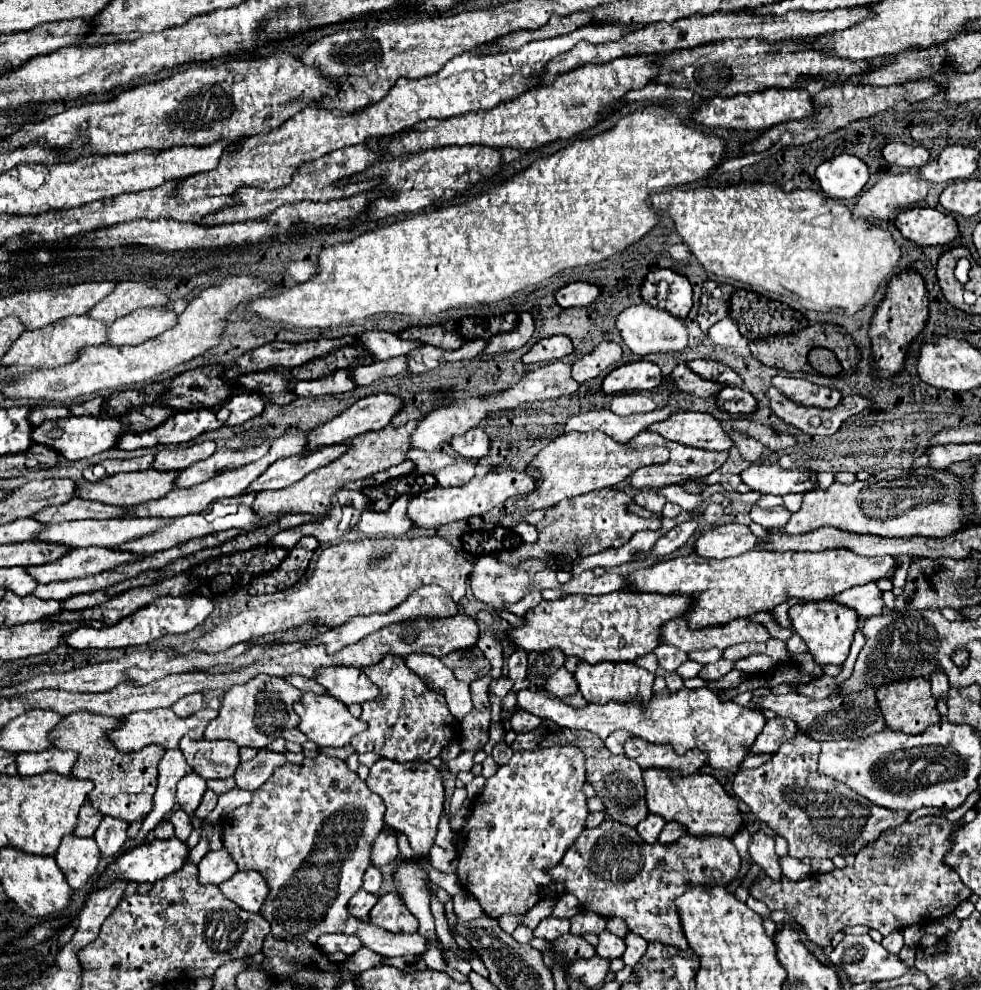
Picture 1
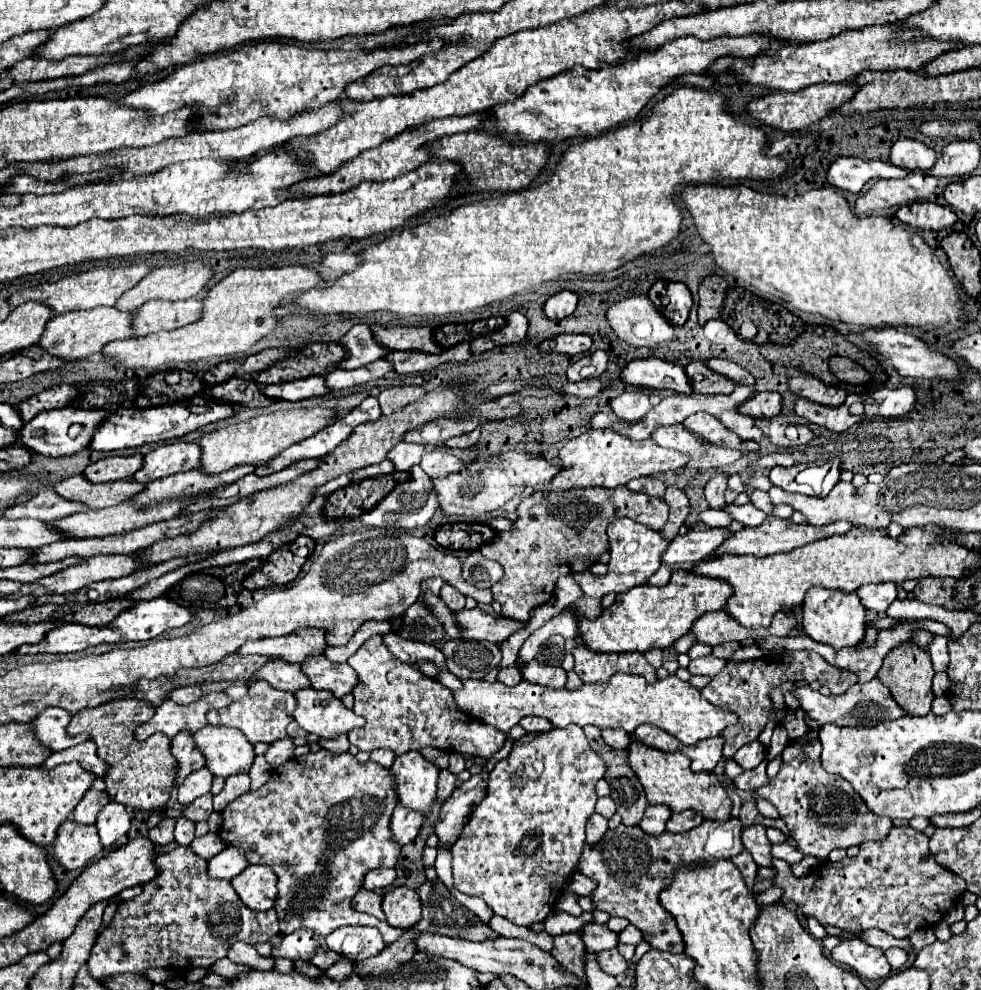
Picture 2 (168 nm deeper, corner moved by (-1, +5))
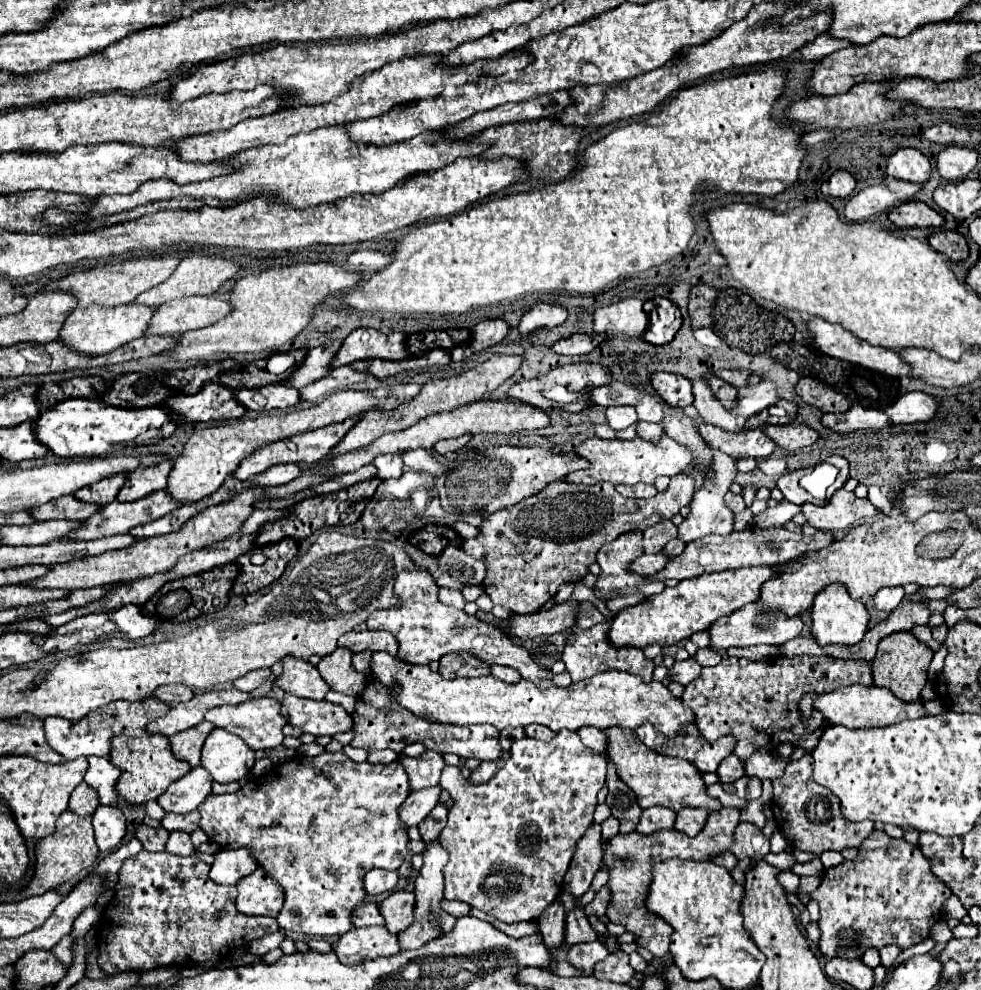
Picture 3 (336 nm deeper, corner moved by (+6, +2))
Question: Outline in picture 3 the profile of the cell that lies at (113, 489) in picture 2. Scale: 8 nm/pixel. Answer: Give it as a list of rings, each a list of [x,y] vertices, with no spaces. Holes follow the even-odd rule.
[[[74,495],[58,497],[56,501],[48,501],[36,509],[32,509],[32,515],[36,521],[48,521],[48,519],[88,519],[92,513],[96,513],[100,505],[84,505],[84,501],[76,499]]]

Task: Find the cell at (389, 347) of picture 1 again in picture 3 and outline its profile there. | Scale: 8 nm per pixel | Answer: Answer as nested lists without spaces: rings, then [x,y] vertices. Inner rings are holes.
[[[332,341],[330,345],[310,349],[306,353],[304,363],[296,369],[296,373],[292,373],[292,381],[286,381],[286,383],[296,389],[302,389],[302,387],[326,377],[332,371],[330,363],[340,347],[342,347],[342,341]]]

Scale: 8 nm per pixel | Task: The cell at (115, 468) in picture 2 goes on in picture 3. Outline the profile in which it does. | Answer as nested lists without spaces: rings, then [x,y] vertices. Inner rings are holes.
[[[114,473],[112,477],[104,477],[96,483],[92,483],[90,487],[78,489],[74,493],[76,499],[80,501],[88,501],[88,503],[98,503],[98,505],[106,505],[108,501],[114,501],[118,491],[122,489],[126,481],[126,473]]]

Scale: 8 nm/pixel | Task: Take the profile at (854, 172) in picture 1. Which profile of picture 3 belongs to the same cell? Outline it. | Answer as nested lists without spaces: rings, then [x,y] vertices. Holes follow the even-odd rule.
[[[836,171],[826,183],[822,183],[822,193],[846,199],[856,191],[856,185],[858,185],[858,181],[856,181],[856,177],[852,173]]]

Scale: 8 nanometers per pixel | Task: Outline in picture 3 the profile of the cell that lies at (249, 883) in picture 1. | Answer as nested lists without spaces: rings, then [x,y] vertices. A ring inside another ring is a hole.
[[[260,867],[254,873],[242,877],[236,889],[238,889],[236,909],[244,915],[276,917],[276,913],[282,909],[284,903],[282,889]]]

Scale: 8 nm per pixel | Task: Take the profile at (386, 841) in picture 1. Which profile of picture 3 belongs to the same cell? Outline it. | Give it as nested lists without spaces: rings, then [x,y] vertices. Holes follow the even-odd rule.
[[[434,787],[434,789],[422,789],[416,793],[410,793],[406,797],[406,801],[400,807],[400,821],[406,829],[410,827],[418,827],[418,823],[434,809],[436,801],[440,799],[440,791],[442,787]]]

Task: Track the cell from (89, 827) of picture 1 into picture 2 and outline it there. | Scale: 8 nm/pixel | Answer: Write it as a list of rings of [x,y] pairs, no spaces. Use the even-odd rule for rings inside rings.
[[[93,784],[87,794],[81,798],[81,802],[73,810],[73,818],[79,824],[95,824],[97,814],[101,808],[109,802],[109,794],[103,788],[103,784]]]

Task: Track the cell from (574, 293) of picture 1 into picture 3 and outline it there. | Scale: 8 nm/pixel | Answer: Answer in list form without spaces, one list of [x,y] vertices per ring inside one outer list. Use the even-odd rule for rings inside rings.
[[[538,303],[532,307],[520,321],[520,333],[532,333],[536,329],[552,329],[556,325],[562,325],[566,321],[566,309],[560,305],[548,305],[548,303]]]

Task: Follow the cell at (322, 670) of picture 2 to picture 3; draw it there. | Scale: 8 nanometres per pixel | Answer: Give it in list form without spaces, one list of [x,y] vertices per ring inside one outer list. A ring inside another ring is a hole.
[[[292,655],[284,657],[284,671],[276,683],[286,693],[308,699],[324,699],[326,693],[332,691],[314,665],[310,665],[308,661],[300,661]]]

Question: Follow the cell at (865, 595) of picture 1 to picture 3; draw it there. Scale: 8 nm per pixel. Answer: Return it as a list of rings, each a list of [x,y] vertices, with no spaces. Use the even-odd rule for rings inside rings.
[[[884,587],[884,589],[880,589],[880,593],[876,593],[872,597],[872,601],[874,601],[876,609],[892,613],[898,607],[898,603],[902,601],[902,597],[904,597],[902,587]]]

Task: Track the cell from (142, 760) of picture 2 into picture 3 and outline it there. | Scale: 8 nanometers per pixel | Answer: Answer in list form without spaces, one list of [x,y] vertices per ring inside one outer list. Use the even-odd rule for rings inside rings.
[[[154,697],[136,703],[116,700],[91,712],[71,726],[72,733],[76,735],[94,733],[100,729],[112,731],[110,763],[122,771],[116,783],[116,793],[130,805],[144,805],[148,801],[156,801],[172,781],[180,779],[184,773],[190,771],[190,765],[186,761],[180,761],[172,755],[168,737],[146,733],[146,725],[154,719],[154,713],[166,713],[168,709],[170,705],[156,701]]]

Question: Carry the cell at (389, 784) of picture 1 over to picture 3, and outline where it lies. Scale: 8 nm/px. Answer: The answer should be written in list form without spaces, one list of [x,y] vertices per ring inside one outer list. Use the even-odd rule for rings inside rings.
[[[426,751],[420,757],[408,757],[400,755],[398,759],[408,775],[410,781],[410,791],[418,791],[424,787],[438,785],[440,781],[440,771],[444,767],[444,759],[436,751]]]

